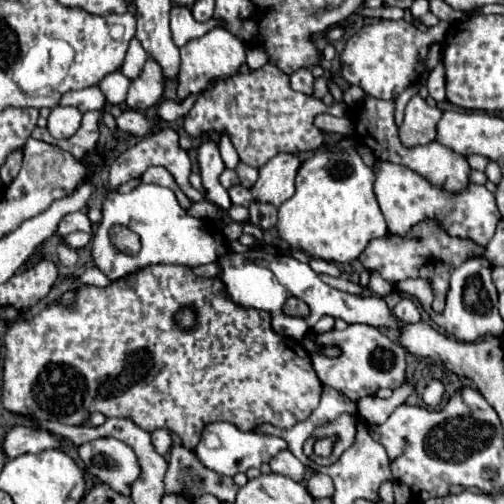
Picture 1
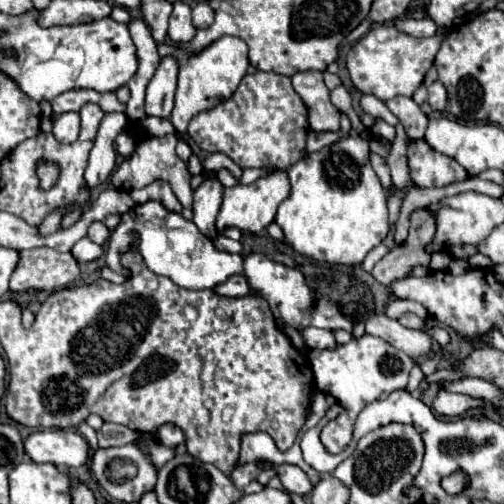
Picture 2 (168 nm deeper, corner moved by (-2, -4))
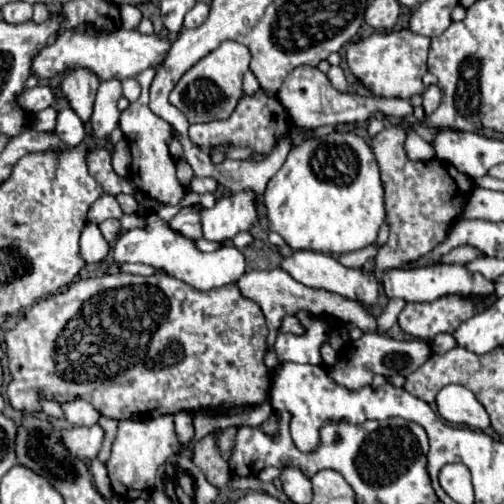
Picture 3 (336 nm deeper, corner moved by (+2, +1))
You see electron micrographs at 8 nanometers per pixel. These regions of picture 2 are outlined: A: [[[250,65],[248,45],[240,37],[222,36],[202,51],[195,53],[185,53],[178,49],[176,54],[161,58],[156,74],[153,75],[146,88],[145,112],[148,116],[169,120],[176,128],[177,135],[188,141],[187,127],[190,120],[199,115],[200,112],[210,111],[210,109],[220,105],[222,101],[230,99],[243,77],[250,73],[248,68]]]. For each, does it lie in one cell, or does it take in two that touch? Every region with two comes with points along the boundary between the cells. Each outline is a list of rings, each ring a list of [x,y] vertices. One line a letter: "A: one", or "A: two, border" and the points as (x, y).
A: two, border (176, 54), (179, 69), (176, 79), (174, 103), (169, 120)

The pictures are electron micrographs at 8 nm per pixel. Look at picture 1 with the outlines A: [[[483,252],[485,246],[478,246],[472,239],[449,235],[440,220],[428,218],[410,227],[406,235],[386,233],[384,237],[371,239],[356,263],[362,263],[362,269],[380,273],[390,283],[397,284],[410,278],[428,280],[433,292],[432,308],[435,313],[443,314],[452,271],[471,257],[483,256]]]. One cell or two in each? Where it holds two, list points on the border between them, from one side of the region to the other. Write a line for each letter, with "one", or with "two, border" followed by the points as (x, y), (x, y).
A: one

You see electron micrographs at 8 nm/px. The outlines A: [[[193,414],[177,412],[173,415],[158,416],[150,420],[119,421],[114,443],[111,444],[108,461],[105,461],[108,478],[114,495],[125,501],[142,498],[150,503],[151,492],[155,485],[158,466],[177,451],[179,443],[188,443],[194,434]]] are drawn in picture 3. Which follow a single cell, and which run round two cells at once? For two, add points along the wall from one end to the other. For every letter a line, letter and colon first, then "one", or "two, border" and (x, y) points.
A: two, border (173, 415), (173, 426), (179, 442)

